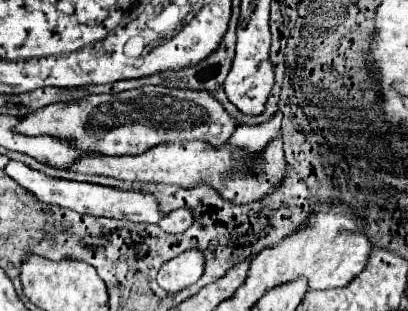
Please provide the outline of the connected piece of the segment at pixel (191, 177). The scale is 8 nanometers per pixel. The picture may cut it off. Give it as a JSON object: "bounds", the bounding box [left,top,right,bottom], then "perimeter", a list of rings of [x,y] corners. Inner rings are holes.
{"bounds":[68,137,286,203],"perimeter":[[[278,137],[264,149],[264,177],[252,177],[248,179],[248,173],[244,173],[244,157],[236,153],[236,149],[228,149],[228,145],[222,145],[220,149],[210,147],[204,141],[180,141],[180,143],[168,143],[160,145],[156,149],[150,149],[148,153],[142,153],[140,157],[108,157],[108,155],[96,155],[86,153],[80,159],[76,159],[68,171],[74,173],[86,173],[86,175],[104,175],[124,181],[138,181],[138,183],[164,183],[164,185],[176,185],[182,189],[192,189],[198,185],[208,185],[220,193],[230,203],[252,203],[260,201],[262,197],[276,191],[276,187],[286,179],[286,159],[282,151],[282,139]]]}

